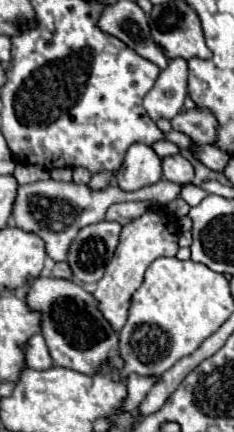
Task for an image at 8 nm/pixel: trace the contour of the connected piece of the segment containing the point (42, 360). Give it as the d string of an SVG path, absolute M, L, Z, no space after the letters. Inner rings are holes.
M35 333L25 345L23 345L23 351L25 351L25 363L31 367L31 369L49 369L53 365L53 359L47 351L47 345L45 345L45 339L41 333Z

